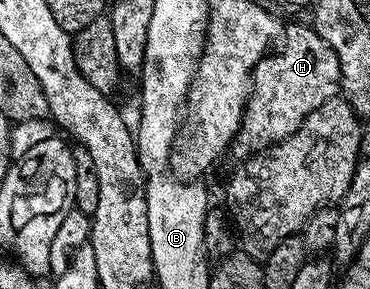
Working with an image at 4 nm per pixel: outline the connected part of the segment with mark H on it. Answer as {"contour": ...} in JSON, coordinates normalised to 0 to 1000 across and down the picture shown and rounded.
{"contour":[[[773,83],[743,166],[684,239],[673,353],[662,360],[662,394],[651,405],[624,529],[641,550],[659,550],[776,481],[824,422],[830,398],[851,384],[851,370],[873,370],[884,343],[919,322],[919,225],[905,176],[846,104],[843,83]]]}

